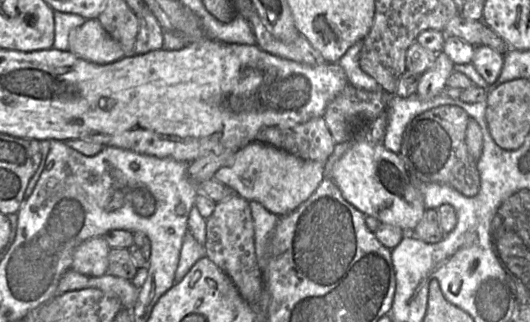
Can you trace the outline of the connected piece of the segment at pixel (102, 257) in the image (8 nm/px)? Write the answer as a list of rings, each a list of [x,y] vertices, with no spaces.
[[[99,236],[82,242],[74,251],[71,270],[92,277],[100,277],[108,271],[110,246]]]

